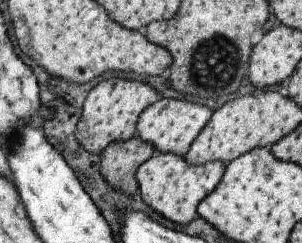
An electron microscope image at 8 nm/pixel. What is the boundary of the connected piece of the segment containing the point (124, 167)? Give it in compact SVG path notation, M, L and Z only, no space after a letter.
M137 135L124 142L106 145L99 153L98 170L109 187L133 195L137 193L135 172L155 153L151 144L141 141Z

